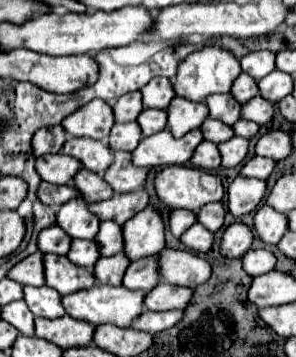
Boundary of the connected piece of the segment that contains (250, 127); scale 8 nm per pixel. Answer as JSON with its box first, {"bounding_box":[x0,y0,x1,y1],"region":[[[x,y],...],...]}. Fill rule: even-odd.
{"bounding_box":[231,119,259,139],"region":[[[239,119],[235,125],[231,125],[231,129],[233,129],[235,135],[245,137],[245,139],[251,139],[251,137],[259,131],[257,123],[249,123],[249,121],[245,121],[245,119]]]}

